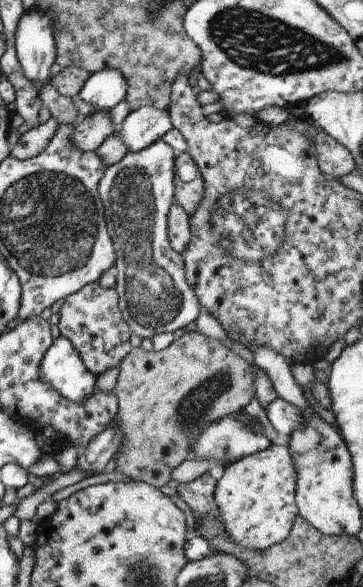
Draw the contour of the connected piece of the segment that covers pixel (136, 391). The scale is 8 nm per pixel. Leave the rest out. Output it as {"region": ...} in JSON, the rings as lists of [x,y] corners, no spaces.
{"region":[[[197,331],[185,334],[153,351],[135,348],[120,364],[120,372],[112,392],[119,398],[118,427],[122,429],[122,447],[114,455],[116,470],[134,481],[160,488],[172,479],[172,469],[191,457],[190,441],[196,439],[210,423],[239,414],[254,399],[254,371],[257,368],[226,348],[218,339]]]}

